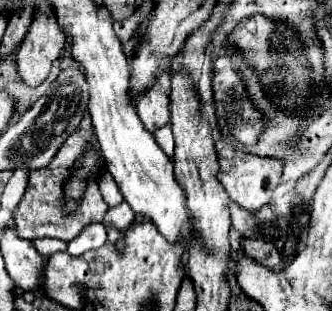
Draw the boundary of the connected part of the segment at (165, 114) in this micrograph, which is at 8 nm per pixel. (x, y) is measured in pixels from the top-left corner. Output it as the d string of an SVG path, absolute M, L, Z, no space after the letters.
M155 85L155 89L151 89L151 93L143 93L143 97L139 97L139 101L135 103L137 115L143 123L143 127L149 133L155 133L157 129L165 127L169 123L169 99L163 95L161 87Z

